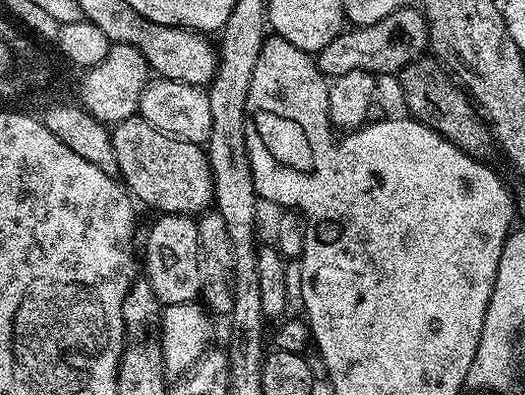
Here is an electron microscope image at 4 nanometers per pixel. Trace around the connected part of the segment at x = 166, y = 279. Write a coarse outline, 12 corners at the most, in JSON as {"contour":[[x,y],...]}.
{"contour":[[160,214],[142,274],[164,306],[200,298],[197,219]]}

